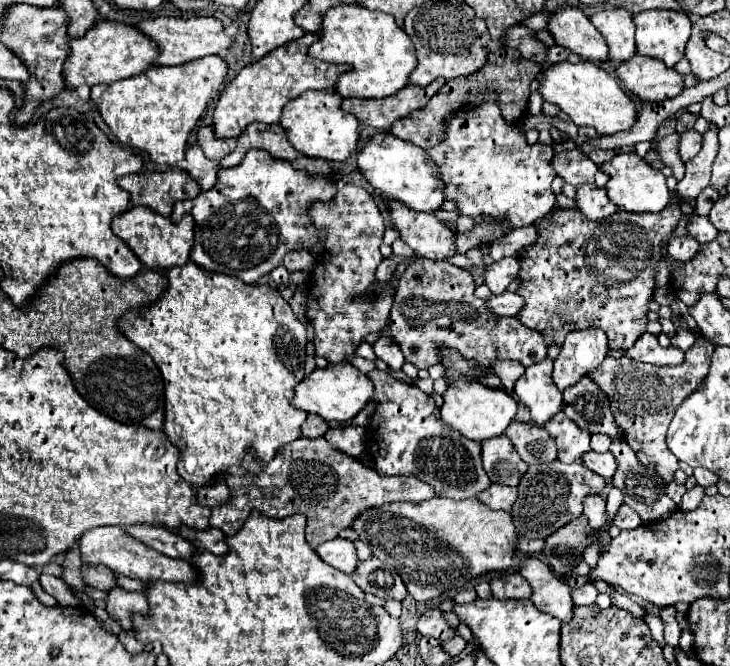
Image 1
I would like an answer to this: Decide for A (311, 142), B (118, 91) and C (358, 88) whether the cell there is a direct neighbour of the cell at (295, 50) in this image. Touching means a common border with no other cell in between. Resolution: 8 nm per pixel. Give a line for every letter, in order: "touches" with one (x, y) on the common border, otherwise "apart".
A: touches (299, 96)
B: touches (221, 90)
C: touches (328, 61)

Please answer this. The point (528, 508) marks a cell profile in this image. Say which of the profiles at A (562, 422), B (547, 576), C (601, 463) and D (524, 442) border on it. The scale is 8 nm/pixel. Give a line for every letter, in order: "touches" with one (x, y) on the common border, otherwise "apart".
A: touches (569, 463)
B: apart
C: touches (596, 473)
D: touches (542, 463)

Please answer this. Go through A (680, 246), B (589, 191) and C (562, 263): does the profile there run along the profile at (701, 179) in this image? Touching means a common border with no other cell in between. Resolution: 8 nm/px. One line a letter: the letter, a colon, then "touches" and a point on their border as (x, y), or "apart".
A: apart
B: apart
C: touches (675, 198)

